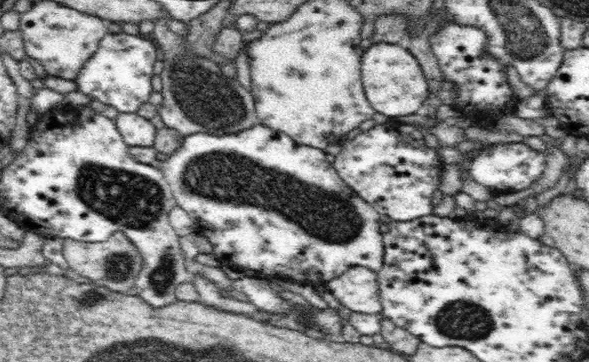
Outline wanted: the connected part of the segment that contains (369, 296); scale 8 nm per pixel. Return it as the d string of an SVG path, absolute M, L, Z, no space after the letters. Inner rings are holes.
M354 266L338 278L326 283L325 287L340 301L343 309L358 314L381 313L377 272Z

